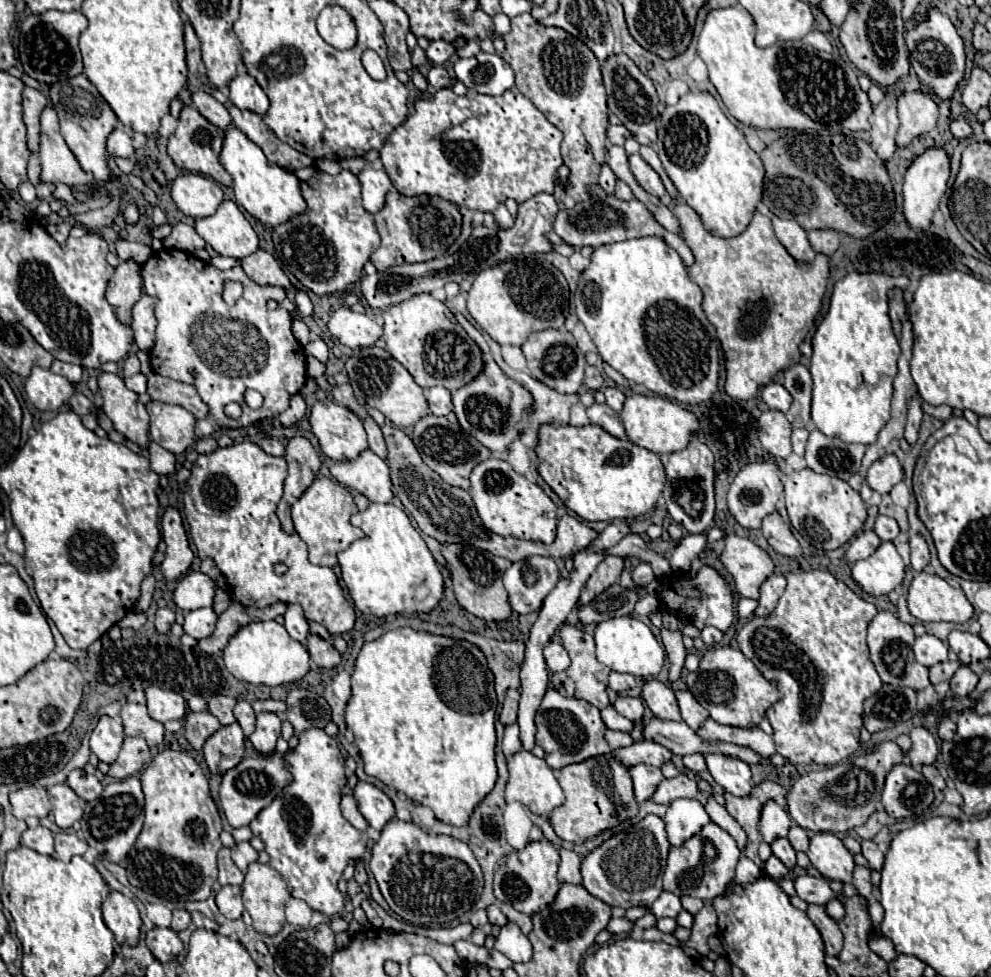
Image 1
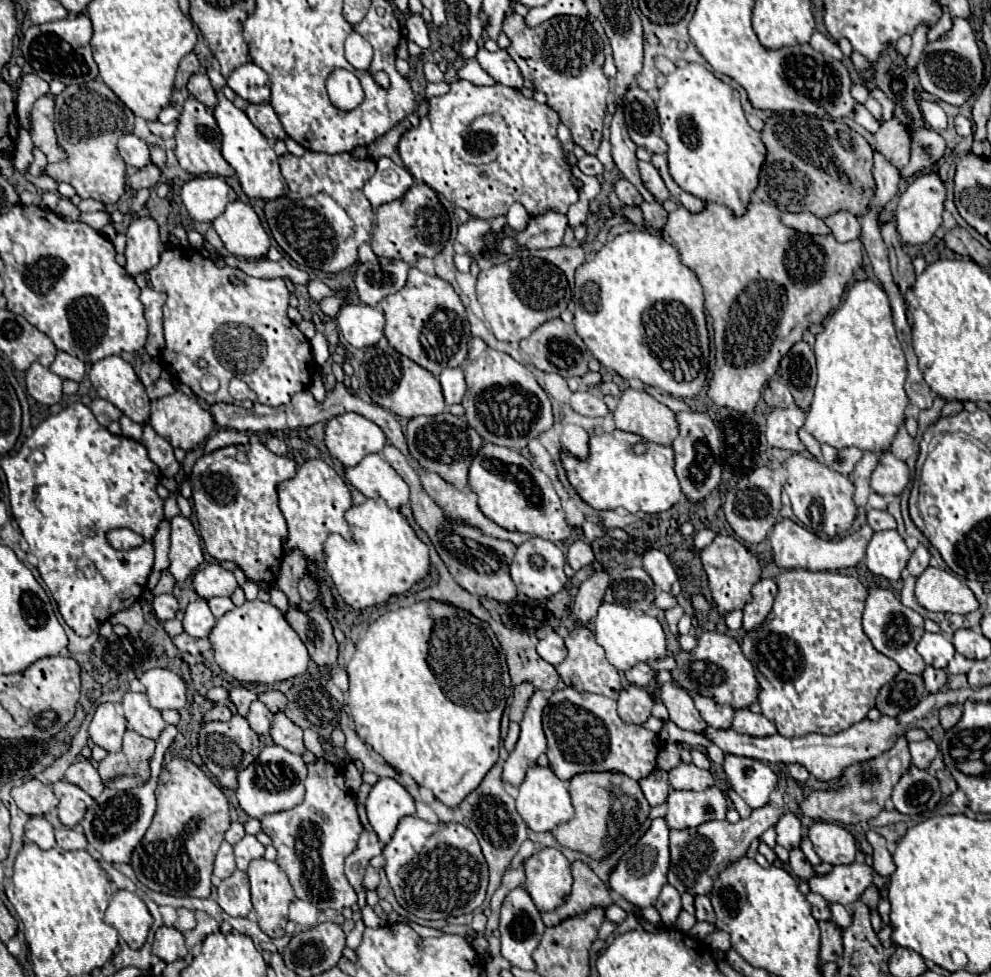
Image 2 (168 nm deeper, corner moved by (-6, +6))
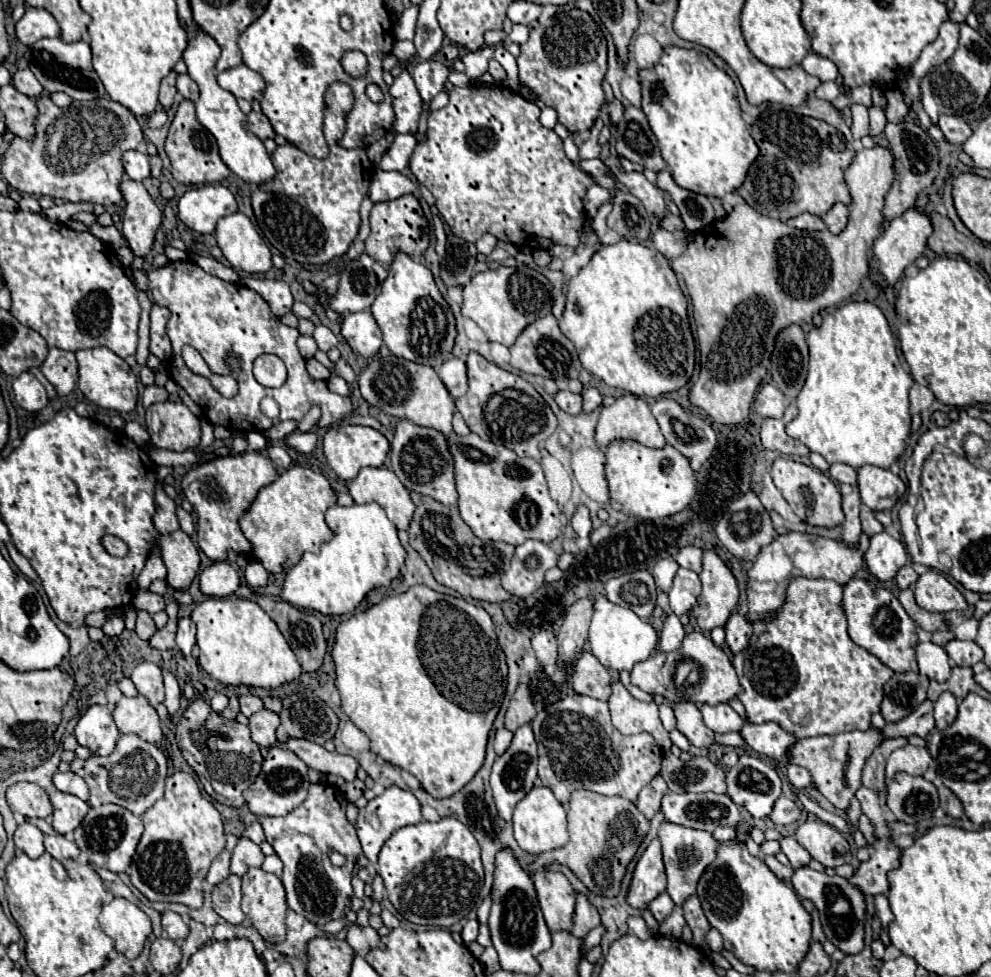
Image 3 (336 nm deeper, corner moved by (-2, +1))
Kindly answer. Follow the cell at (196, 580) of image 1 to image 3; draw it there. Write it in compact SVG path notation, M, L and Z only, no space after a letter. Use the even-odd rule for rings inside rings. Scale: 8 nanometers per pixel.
M226 561L214 563L200 573L200 591L206 597L230 597L240 585L238 569Z

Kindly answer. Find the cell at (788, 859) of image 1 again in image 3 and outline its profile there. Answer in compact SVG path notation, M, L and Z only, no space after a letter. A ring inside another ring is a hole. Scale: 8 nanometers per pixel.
M800 867L794 869L792 879L790 879L794 891L804 897L810 899L818 911L820 911L820 921L822 921L822 929L826 933L826 937L844 953L856 953L862 951L864 947L864 913L866 913L866 905L864 905L864 895L860 893L860 889L852 887L844 877L830 877L826 873L818 873L810 867Z

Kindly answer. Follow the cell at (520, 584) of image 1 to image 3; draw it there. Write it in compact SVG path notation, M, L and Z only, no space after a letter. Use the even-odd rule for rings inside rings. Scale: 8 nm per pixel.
M528 539L516 547L512 565L502 577L502 587L516 597L528 597L544 585L544 573L556 565L558 553L550 545Z

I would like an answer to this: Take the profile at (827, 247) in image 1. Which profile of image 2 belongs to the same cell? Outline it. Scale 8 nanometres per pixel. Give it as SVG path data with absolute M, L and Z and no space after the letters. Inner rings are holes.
M840 210L832 216L828 216L826 220L826 226L832 230L834 238L838 242L848 242L848 240L854 240L860 236L860 222L854 214L846 212L846 210Z

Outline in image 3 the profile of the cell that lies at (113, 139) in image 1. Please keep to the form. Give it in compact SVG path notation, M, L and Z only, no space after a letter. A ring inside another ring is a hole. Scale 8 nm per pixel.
M140 149L126 151L126 153L122 155L122 165L124 165L126 175L128 175L132 181L144 181L144 179L150 177L148 155L142 153Z

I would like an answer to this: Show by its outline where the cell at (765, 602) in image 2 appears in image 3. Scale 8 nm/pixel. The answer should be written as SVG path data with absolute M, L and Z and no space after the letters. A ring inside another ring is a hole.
M732 613L724 631L726 631L726 643L728 643L730 651L740 653L750 641L752 623L750 623L746 613Z

